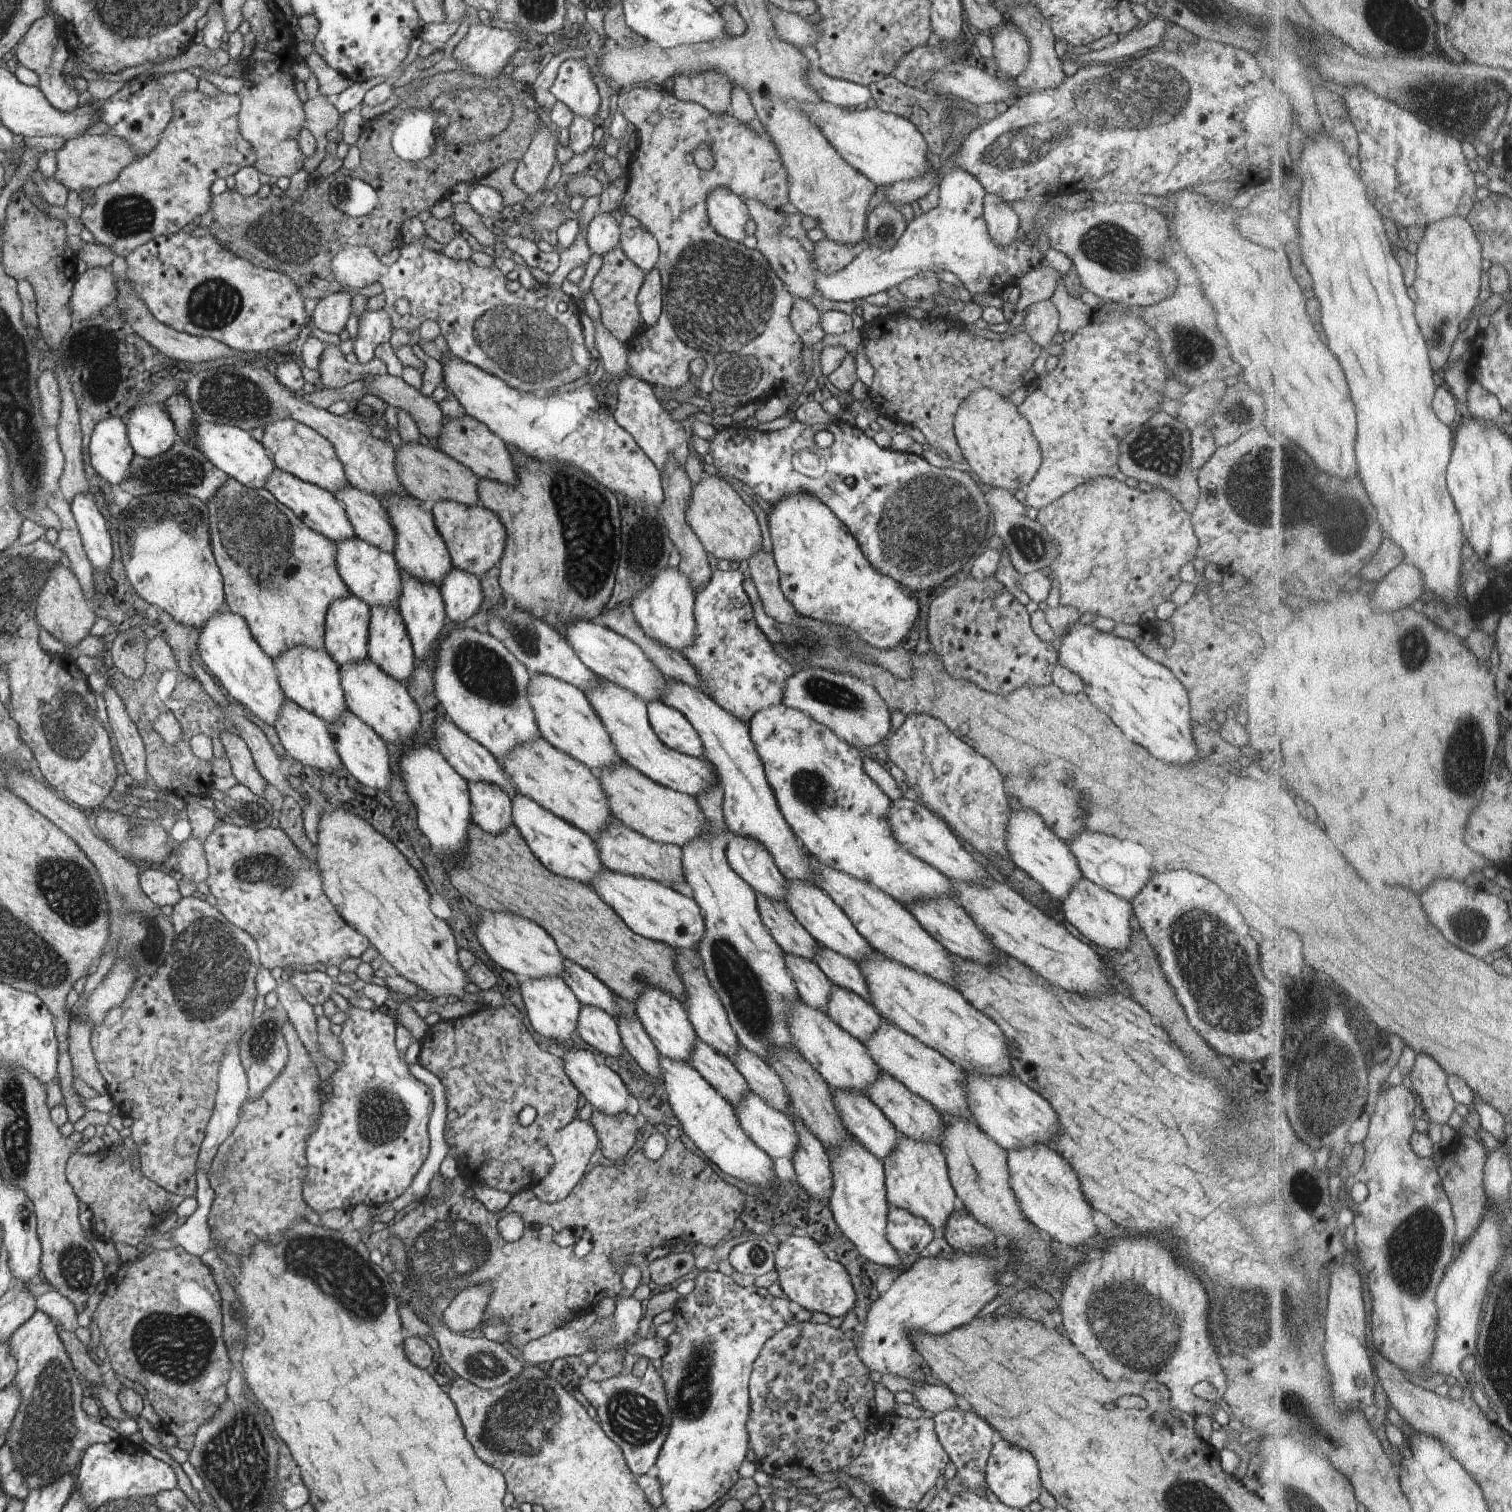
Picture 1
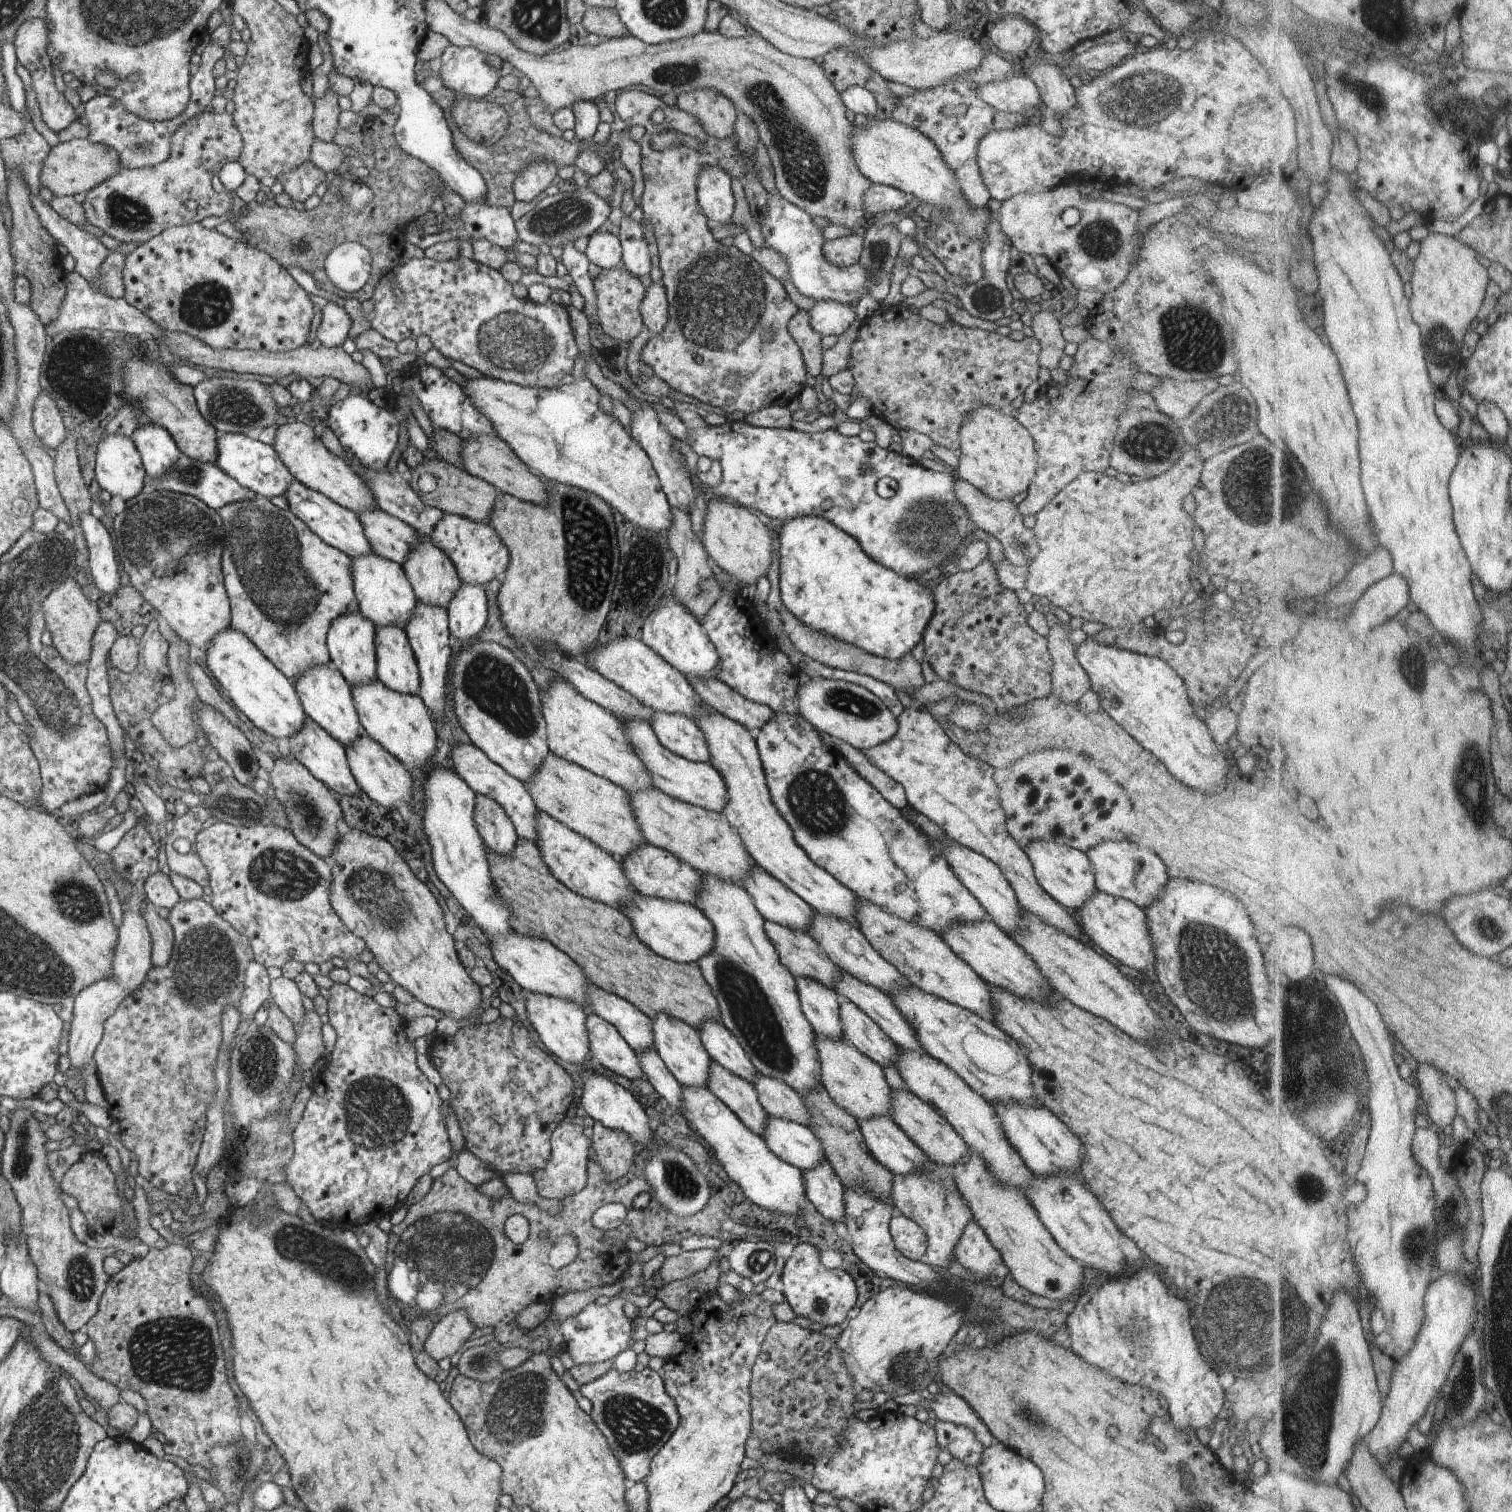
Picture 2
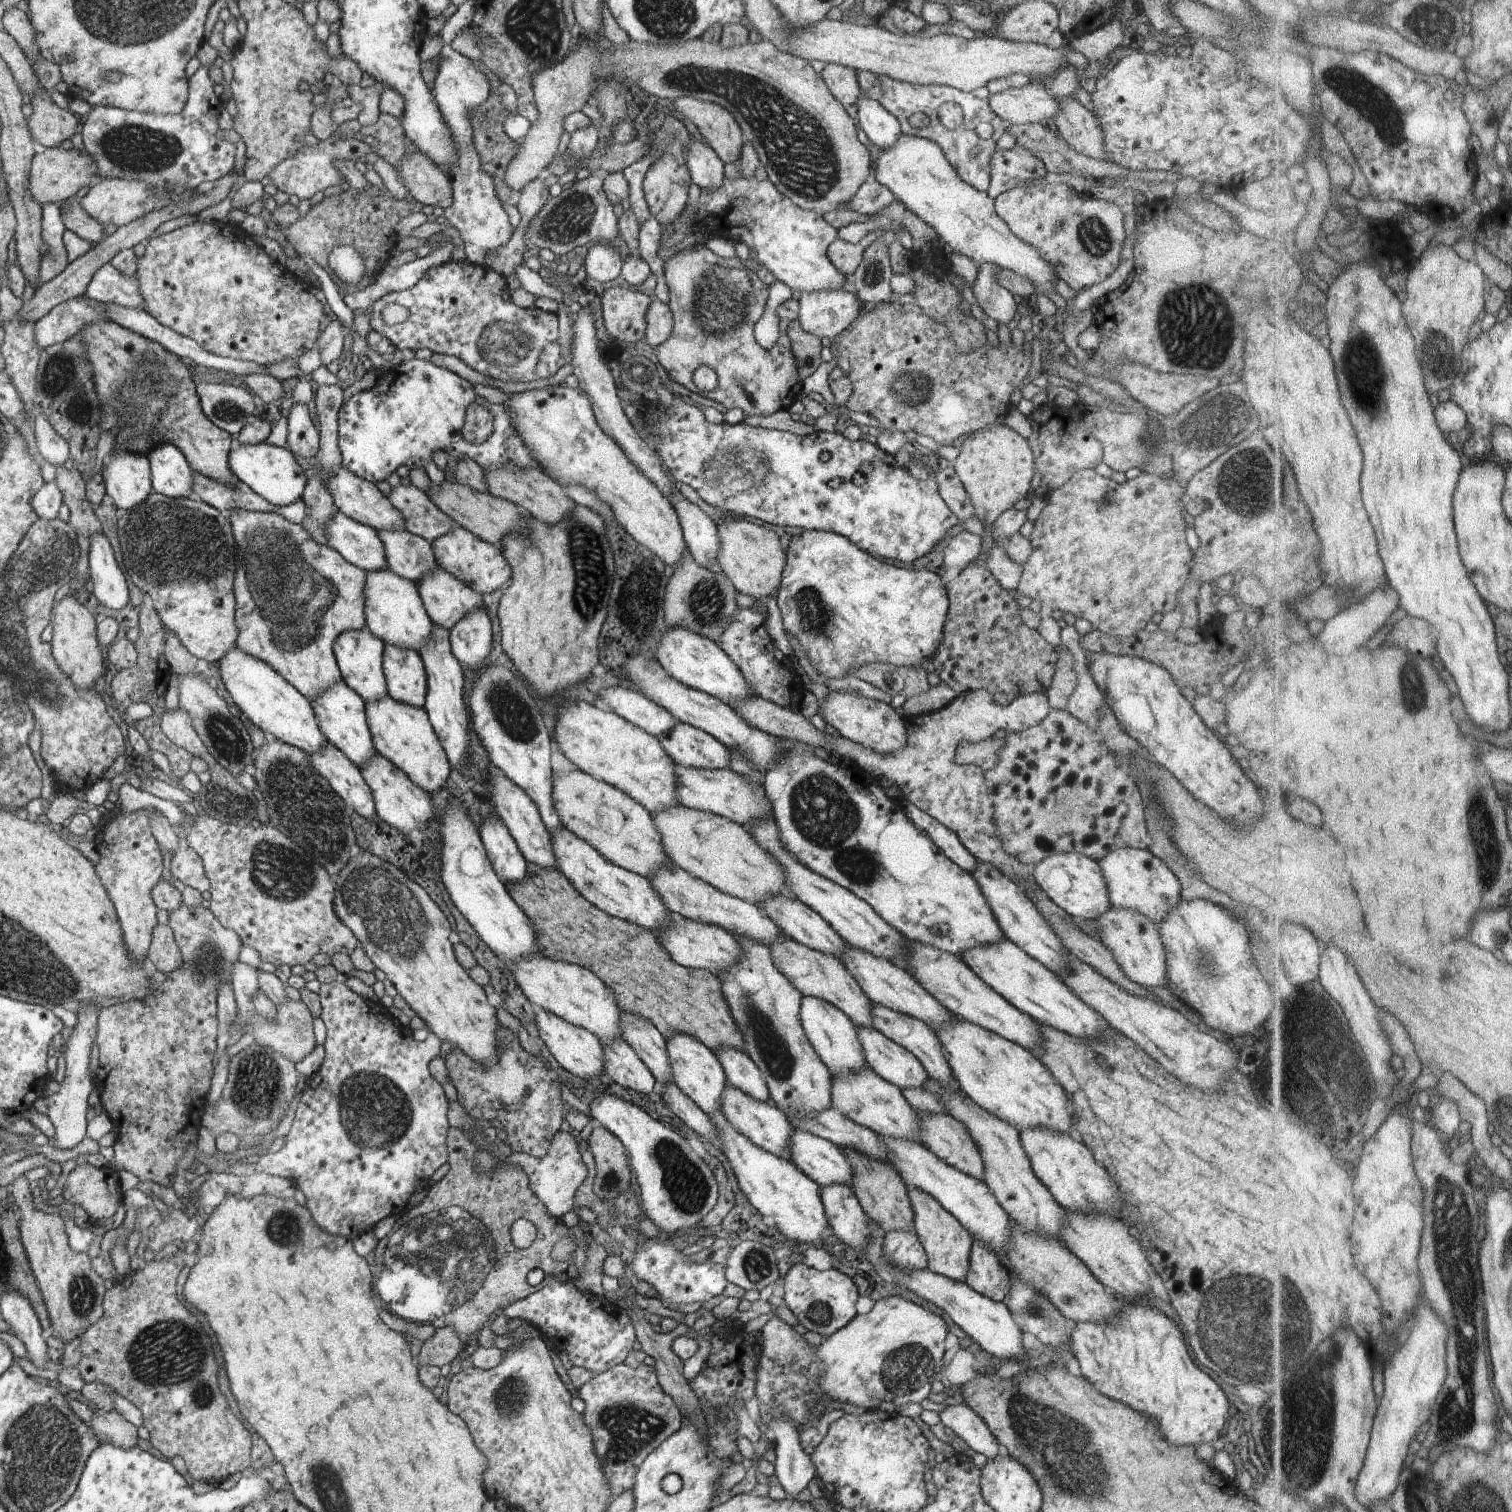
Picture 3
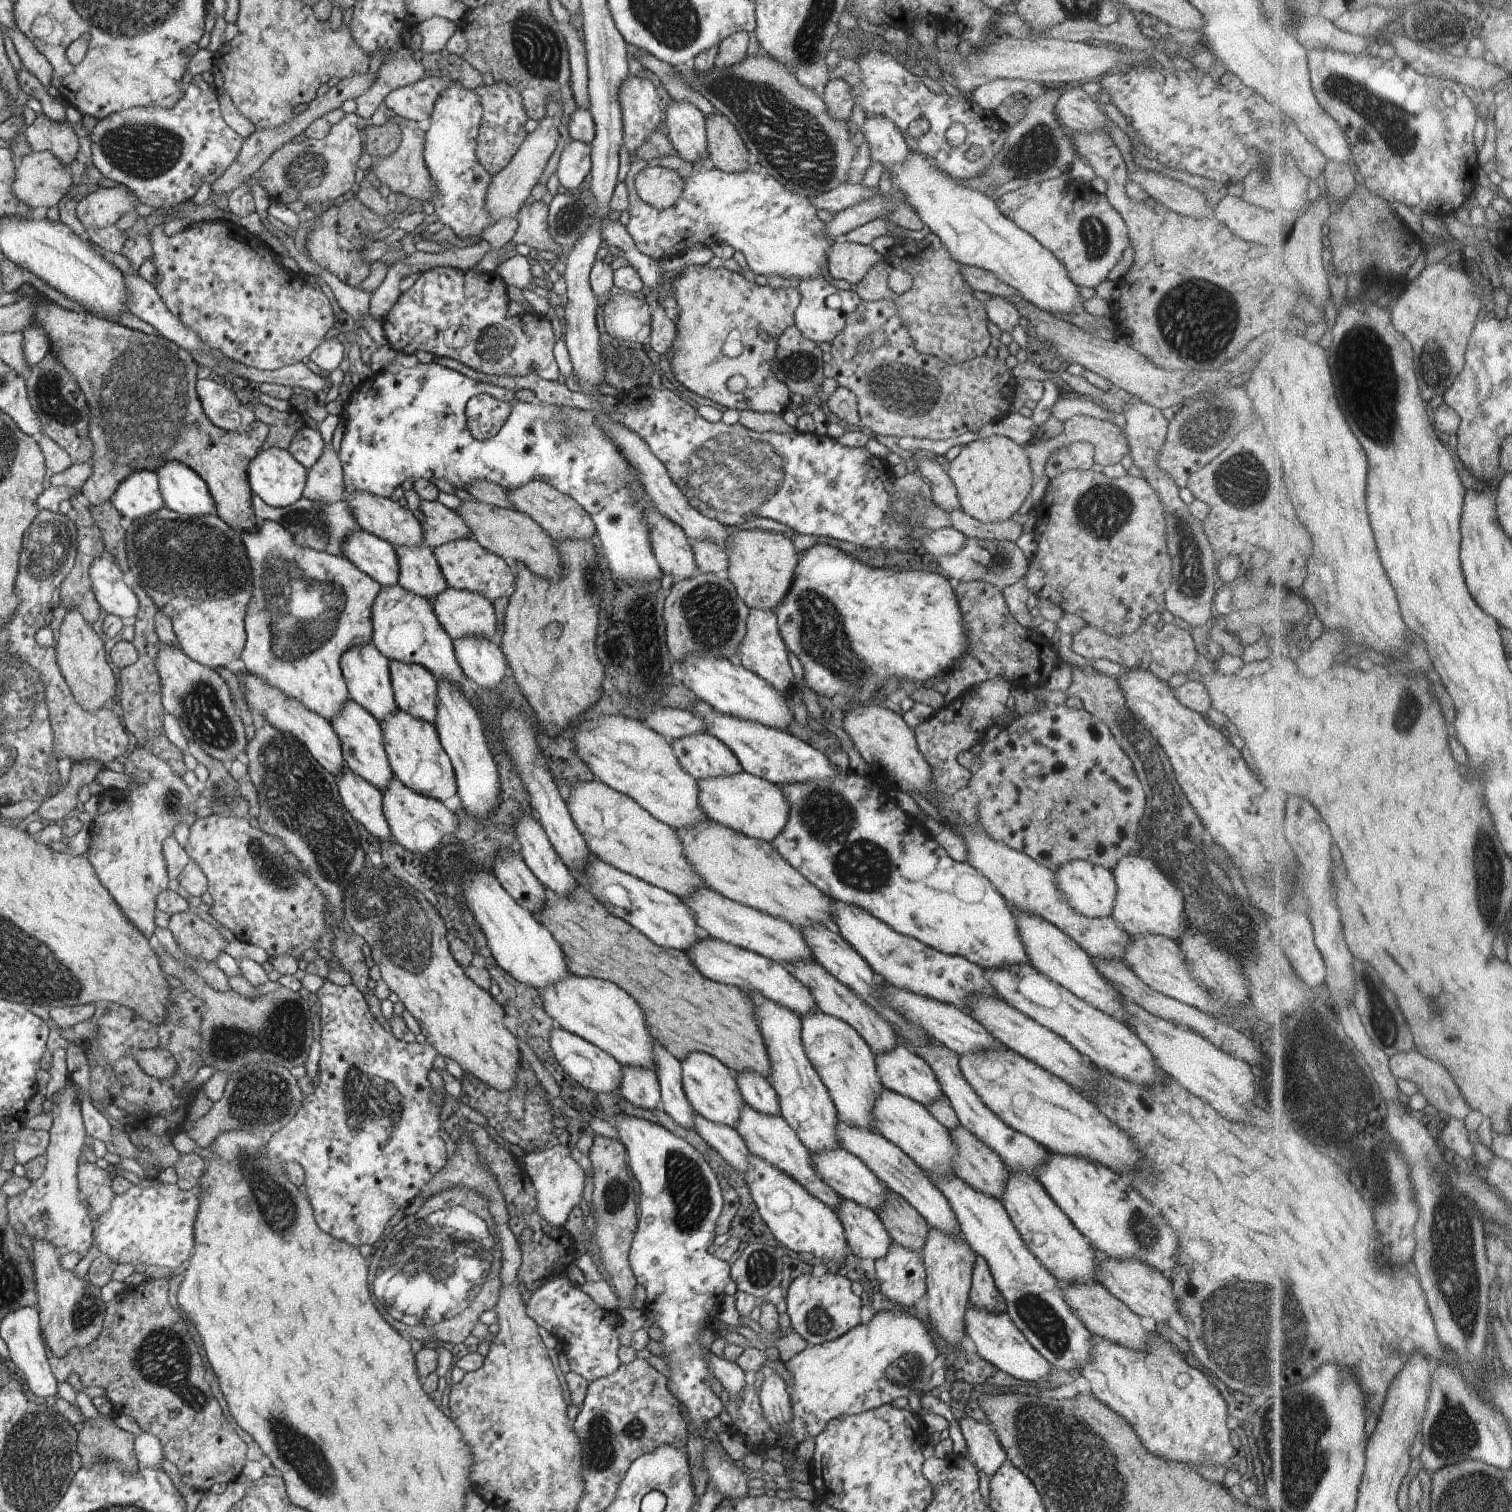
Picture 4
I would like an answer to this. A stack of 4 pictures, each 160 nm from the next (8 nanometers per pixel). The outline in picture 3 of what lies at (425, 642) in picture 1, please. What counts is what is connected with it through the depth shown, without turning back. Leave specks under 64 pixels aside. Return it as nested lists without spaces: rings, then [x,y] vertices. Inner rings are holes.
[[[433,623],[432,639],[419,651],[424,658],[428,680],[426,704],[423,704],[423,707],[430,715],[433,728],[446,751],[449,763],[460,771],[460,768],[464,766],[464,760],[468,758],[469,734],[466,729],[468,728],[468,712],[464,704],[464,679],[468,673],[452,652],[449,630],[438,623]]]

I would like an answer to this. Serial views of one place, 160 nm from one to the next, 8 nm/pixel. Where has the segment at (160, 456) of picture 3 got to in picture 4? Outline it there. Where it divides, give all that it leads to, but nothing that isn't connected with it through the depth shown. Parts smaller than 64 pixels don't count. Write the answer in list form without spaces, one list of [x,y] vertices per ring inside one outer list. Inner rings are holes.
[[[172,461],[156,468],[165,506],[188,516],[216,515],[207,482],[187,464]]]

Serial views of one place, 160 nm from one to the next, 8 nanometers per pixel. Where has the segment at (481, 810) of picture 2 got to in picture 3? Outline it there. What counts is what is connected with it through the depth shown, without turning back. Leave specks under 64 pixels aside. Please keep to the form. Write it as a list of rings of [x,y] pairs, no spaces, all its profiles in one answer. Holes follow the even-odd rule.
[[[495,815],[488,816],[478,832],[493,869],[504,884],[523,881],[527,860],[502,820]]]

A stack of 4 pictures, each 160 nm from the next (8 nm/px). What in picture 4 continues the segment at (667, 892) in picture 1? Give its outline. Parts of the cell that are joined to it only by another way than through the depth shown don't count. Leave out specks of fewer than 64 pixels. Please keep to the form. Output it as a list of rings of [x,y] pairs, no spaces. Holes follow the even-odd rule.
[[[713,937],[696,942],[686,954],[705,978],[718,982],[718,984],[734,986],[741,991],[760,992],[766,1000],[772,1000],[774,1004],[780,1004],[782,1008],[787,1007],[798,1018],[804,1018],[806,1014],[811,1015],[819,1008],[810,990],[802,982],[796,980],[794,976],[791,976],[787,966],[782,963],[734,947]]]

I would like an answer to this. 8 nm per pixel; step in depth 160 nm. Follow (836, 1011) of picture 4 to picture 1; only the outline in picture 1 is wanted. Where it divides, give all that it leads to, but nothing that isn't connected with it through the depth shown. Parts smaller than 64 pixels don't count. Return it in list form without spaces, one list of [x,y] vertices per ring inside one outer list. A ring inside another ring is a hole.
[[[766,895],[756,896],[762,922],[783,952],[813,961],[818,942],[798,922],[787,903]]]

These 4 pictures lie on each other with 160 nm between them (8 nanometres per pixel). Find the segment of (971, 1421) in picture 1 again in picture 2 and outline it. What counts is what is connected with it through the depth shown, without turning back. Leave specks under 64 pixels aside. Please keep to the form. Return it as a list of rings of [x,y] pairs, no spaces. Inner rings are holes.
[[[937,1419],[934,1429],[941,1450],[950,1452],[954,1459],[970,1467],[980,1464],[985,1446],[976,1438],[975,1432],[965,1426],[940,1419]]]

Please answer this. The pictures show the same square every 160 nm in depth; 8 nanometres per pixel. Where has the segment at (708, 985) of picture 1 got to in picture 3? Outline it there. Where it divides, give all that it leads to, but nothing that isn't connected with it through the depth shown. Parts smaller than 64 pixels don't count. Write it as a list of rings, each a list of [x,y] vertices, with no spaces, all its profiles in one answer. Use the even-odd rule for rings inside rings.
[[[722,1047],[716,1056],[724,1069],[727,1082],[756,1100],[770,1101],[769,1088],[760,1069],[744,1051],[736,1047]]]

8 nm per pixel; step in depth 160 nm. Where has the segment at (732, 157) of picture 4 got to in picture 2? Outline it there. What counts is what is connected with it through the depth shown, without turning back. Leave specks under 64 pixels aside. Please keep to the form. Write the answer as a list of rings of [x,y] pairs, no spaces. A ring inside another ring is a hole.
[[[704,87],[676,97],[676,106],[694,115],[710,138],[724,139],[734,135],[738,110],[726,95]]]

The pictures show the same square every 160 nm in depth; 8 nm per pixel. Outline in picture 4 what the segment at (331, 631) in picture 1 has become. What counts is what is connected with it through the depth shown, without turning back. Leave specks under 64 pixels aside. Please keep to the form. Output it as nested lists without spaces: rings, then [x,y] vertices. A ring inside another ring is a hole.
[[[372,642],[350,647],[340,657],[340,666],[348,687],[349,698],[373,713],[379,722],[396,714],[399,709],[393,691],[389,661],[389,657],[381,653]]]

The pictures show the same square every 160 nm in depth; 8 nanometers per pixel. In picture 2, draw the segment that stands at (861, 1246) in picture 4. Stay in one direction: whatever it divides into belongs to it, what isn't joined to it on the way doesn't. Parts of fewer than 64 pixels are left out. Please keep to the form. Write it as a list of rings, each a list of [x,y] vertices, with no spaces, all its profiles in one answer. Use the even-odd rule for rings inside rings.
[[[822,1159],[817,1167],[802,1171],[805,1184],[805,1196],[814,1204],[826,1220],[843,1222],[845,1202],[843,1199],[844,1186],[834,1172],[831,1162]]]

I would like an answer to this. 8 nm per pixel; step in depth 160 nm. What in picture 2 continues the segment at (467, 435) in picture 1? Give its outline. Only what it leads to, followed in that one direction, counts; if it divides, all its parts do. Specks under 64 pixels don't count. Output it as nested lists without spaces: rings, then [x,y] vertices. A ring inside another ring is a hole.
[[[472,435],[461,442],[463,468],[471,475],[490,483],[496,490],[529,503],[546,503],[542,478],[522,462],[506,441],[494,435]]]

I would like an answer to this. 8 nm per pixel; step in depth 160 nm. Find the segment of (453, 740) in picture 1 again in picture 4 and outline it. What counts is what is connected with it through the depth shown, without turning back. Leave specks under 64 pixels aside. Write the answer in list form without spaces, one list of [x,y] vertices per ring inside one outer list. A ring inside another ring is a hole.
[[[524,814],[516,822],[516,838],[527,867],[545,886],[559,895],[569,895],[577,880],[548,840],[537,815]]]

